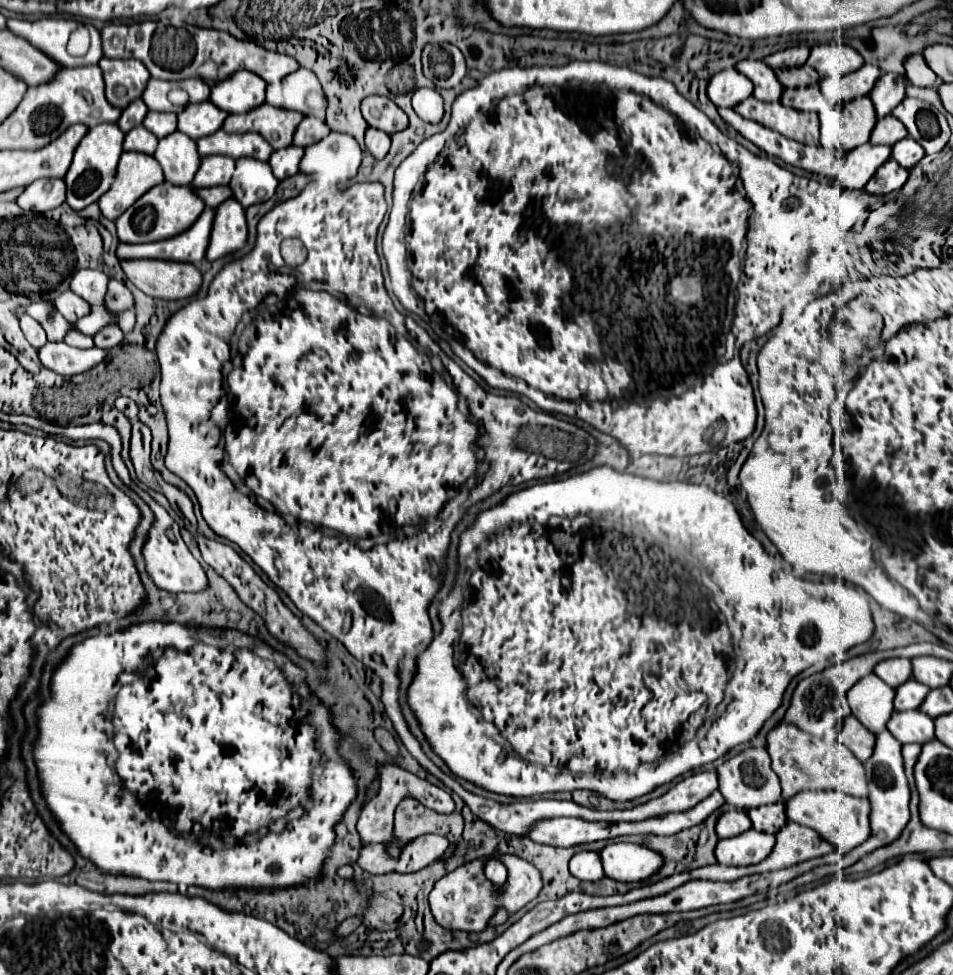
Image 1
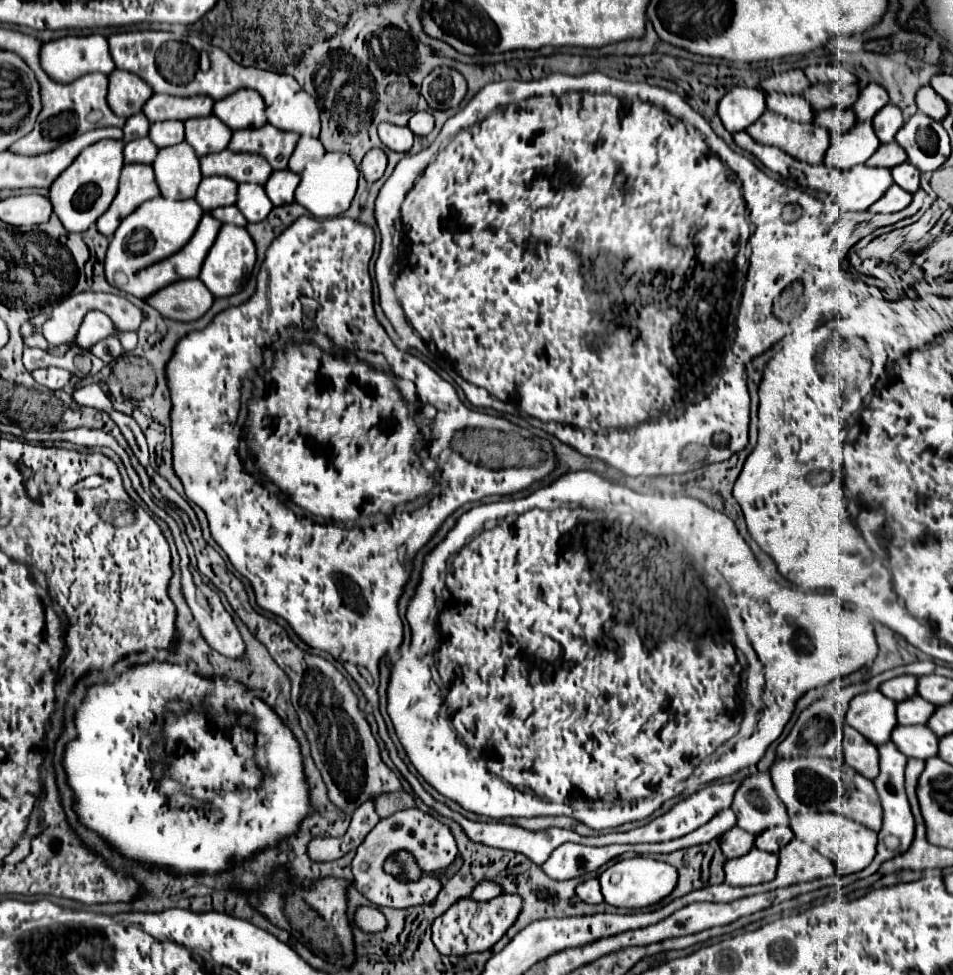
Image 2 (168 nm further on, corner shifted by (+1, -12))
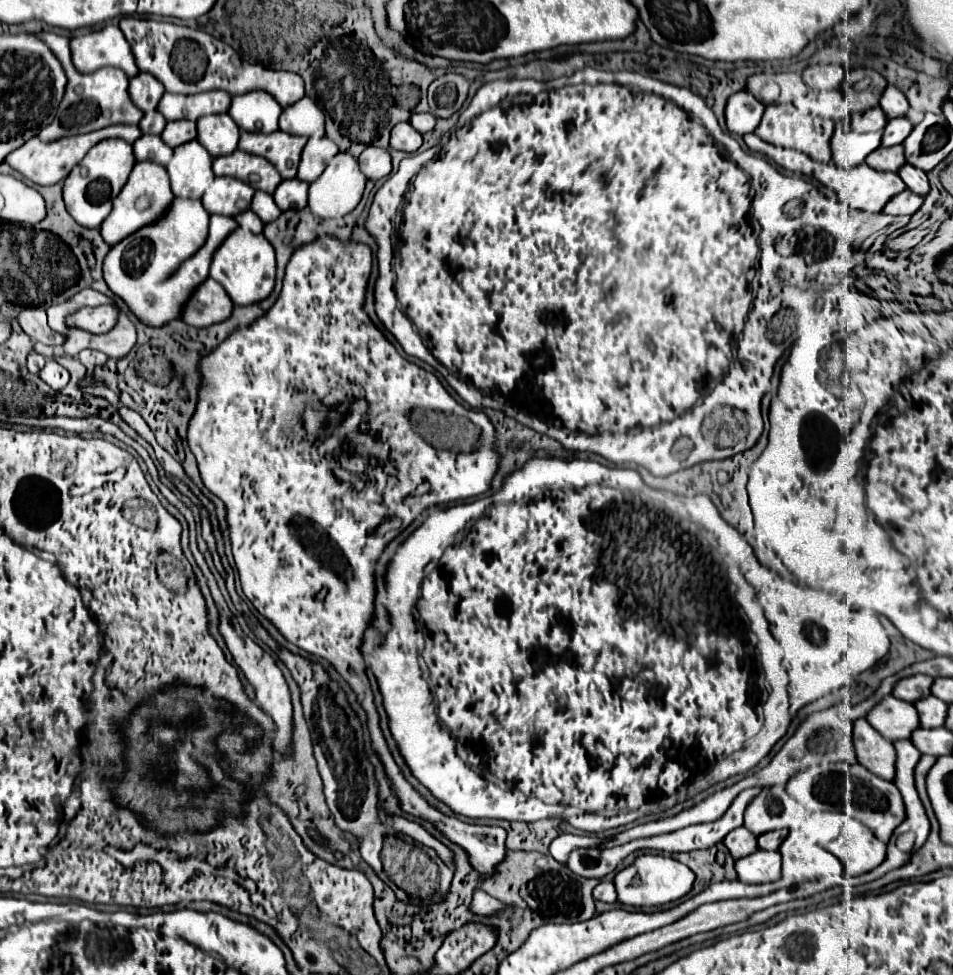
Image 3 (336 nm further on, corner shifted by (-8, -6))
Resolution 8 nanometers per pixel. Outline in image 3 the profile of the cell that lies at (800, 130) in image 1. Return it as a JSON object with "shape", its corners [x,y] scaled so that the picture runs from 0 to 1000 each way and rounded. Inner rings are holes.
{"shape":[[[831,106],[827,108],[806,108],[795,132],[791,134],[800,145],[810,149],[821,149],[829,153],[837,153],[850,159],[854,165],[871,167],[871,141],[875,136],[875,124],[863,120],[846,120]]]}

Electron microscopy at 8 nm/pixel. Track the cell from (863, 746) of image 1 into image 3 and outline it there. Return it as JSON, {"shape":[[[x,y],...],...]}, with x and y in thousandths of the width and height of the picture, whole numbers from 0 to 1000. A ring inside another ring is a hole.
{"shape":[[[900,737],[896,742],[896,764],[902,785],[930,801],[938,799],[938,764],[928,758],[909,737]]]}

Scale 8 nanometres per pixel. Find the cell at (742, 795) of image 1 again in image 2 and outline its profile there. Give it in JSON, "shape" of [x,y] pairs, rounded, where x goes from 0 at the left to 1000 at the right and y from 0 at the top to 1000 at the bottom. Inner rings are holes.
{"shape":[[[807,793],[784,795],[767,824],[773,846],[790,856],[811,846],[828,846],[828,836],[822,822],[815,817]]]}

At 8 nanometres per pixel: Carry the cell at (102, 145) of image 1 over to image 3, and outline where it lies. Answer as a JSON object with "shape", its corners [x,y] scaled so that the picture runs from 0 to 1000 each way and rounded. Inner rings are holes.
{"shape":[[[111,143],[99,149],[67,186],[67,208],[76,225],[86,233],[105,233],[118,216],[120,202],[132,190],[141,167],[139,149],[130,143]]]}

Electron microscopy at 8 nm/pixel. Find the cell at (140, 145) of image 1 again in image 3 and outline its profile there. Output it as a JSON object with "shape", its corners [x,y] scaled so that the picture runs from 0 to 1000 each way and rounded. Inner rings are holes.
{"shape":[[[149,138],[141,145],[143,165],[162,165],[174,169],[180,161],[180,153],[168,143],[168,138]]]}

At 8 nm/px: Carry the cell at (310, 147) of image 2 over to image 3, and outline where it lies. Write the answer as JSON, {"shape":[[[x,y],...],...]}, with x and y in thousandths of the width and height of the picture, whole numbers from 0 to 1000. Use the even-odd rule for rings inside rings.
{"shape":[[[325,141],[319,155],[317,155],[317,165],[313,171],[313,184],[327,188],[329,184],[334,184],[334,179],[338,179],[338,175],[342,173],[342,167],[355,157],[355,151],[350,145],[346,145],[344,141]]]}

